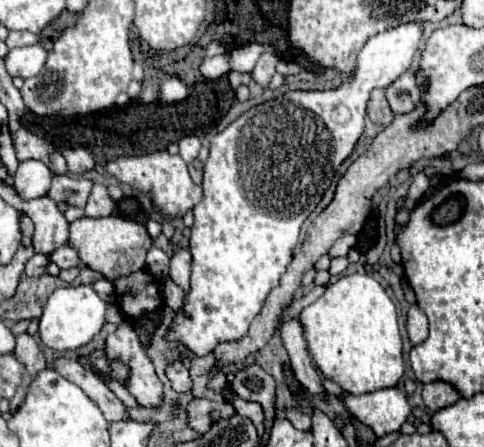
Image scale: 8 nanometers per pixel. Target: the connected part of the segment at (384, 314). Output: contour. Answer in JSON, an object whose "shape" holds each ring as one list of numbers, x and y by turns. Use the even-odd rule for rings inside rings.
{"shape":[[344,274,332,282,326,292,300,312,300,324,308,342,308,352,320,372,338,382,348,394,366,394,382,388,392,388,404,374,402,362,402,336,398,330,396,306,386,290,370,274]]}

